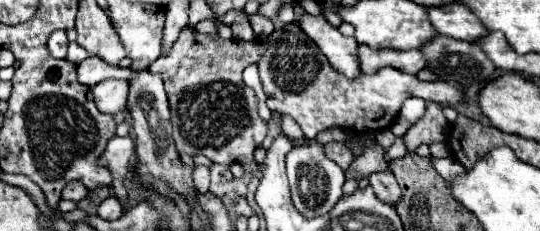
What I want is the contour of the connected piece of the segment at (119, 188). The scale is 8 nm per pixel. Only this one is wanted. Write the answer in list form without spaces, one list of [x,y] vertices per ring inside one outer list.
[[[128,135],[125,137],[114,136],[108,146],[104,148],[102,156],[98,158],[98,164],[108,168],[112,174],[112,188],[116,190],[116,194],[126,200],[126,188],[124,188],[124,180],[130,168],[130,162],[134,160],[134,140]]]

